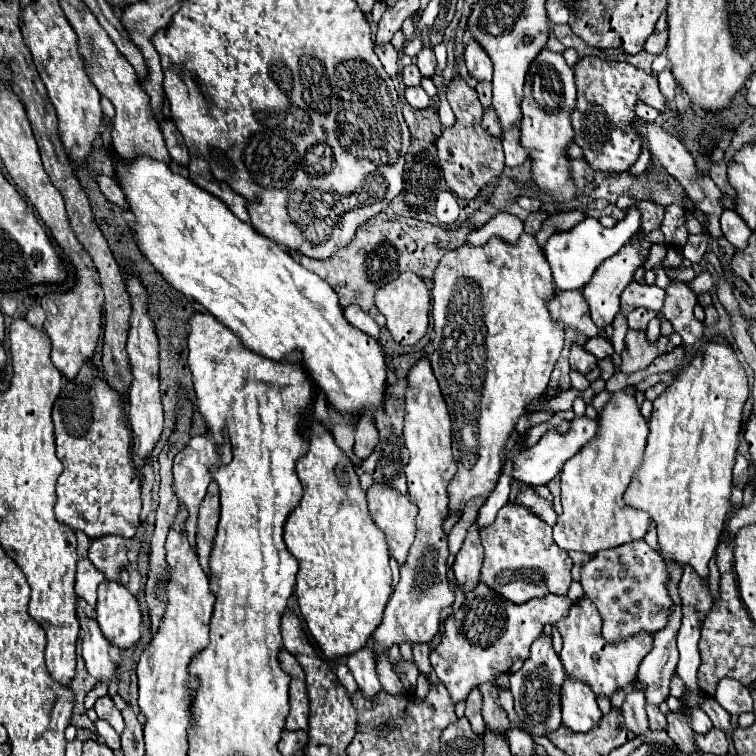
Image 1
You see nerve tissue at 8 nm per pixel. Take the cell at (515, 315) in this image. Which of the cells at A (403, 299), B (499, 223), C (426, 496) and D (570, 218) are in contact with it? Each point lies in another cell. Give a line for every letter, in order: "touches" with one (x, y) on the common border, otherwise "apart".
A: touches (431, 297)
B: touches (494, 238)
C: touches (446, 405)
D: touches (537, 243)

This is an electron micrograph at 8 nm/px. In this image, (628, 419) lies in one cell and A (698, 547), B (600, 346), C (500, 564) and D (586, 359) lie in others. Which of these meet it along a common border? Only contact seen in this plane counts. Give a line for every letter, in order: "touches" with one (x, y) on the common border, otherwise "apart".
A: touches (633, 478)
B: apart
C: touches (556, 542)
D: apart

